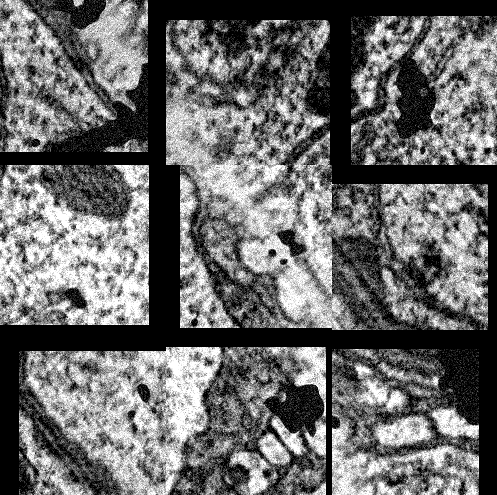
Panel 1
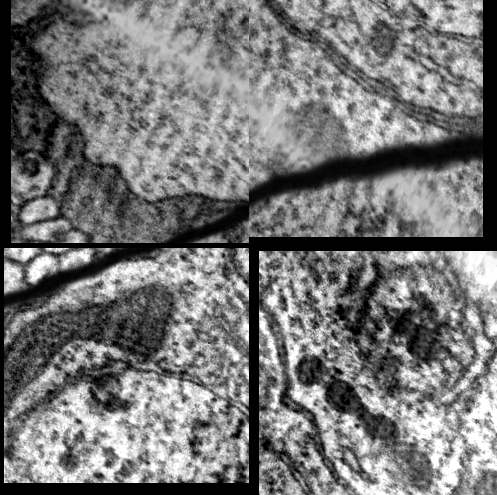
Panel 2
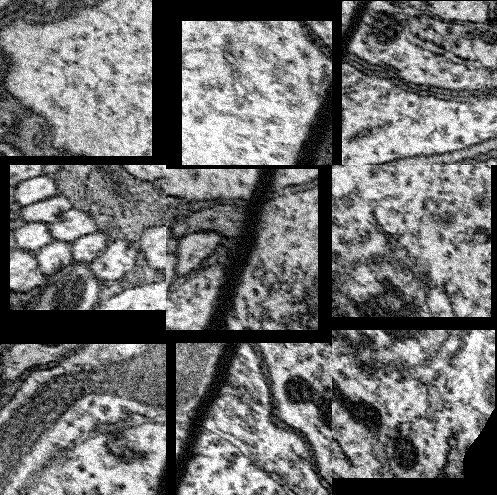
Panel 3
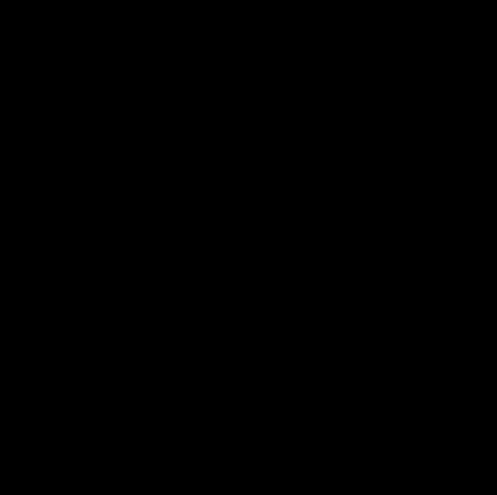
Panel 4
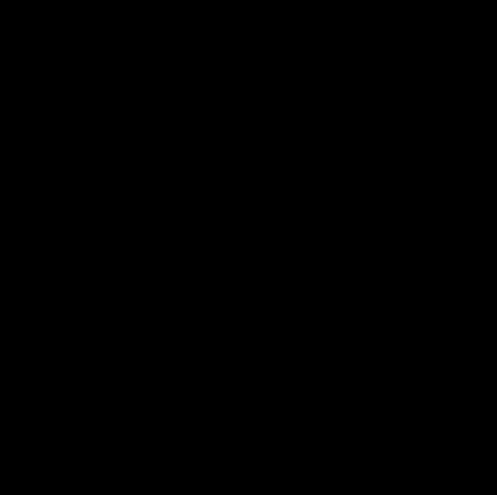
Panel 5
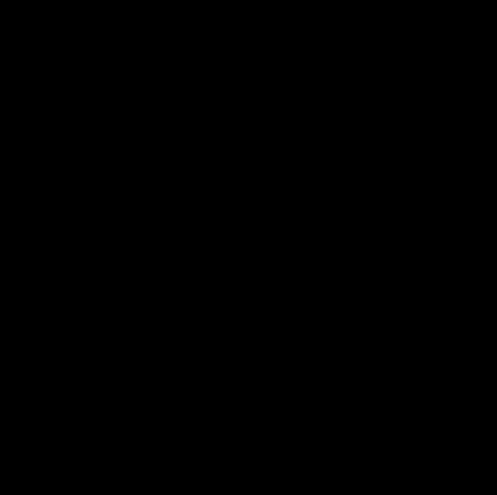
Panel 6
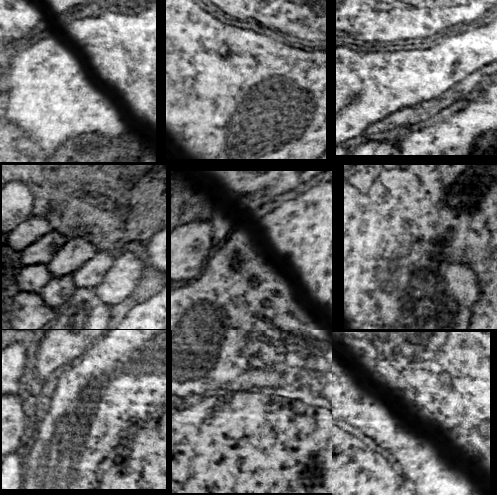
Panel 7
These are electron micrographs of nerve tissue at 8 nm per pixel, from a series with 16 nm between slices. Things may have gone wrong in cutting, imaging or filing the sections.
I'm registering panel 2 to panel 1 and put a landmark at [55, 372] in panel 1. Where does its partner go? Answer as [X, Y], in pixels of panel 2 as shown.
[199, 14]

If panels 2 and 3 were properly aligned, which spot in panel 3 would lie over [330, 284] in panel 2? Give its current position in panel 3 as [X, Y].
[284, 294]

